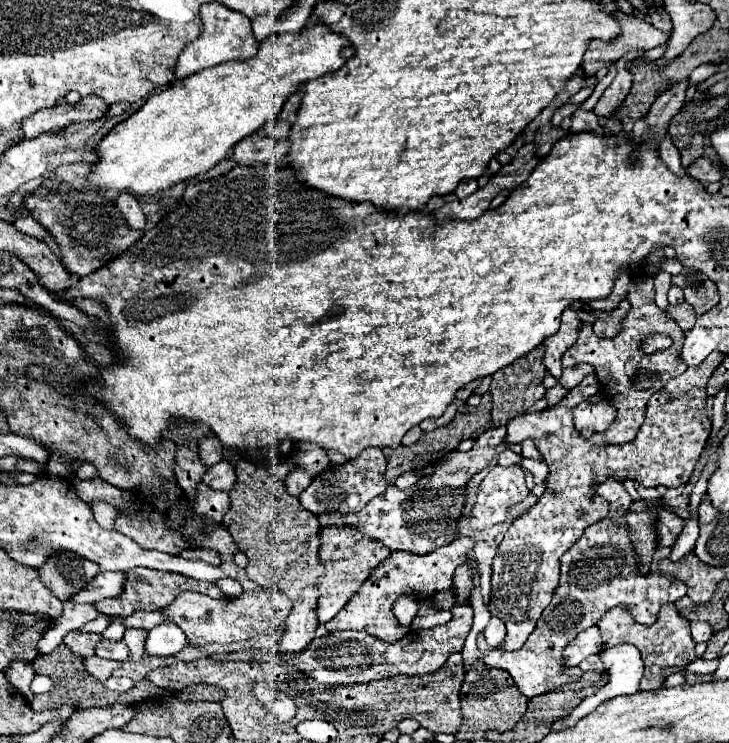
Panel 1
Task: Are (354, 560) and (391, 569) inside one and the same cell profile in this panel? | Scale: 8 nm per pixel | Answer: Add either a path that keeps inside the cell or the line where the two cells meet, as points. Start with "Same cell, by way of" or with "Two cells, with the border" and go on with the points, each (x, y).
Two cells, with the border (348, 600), (351, 600), (351, 597), (359, 591), (360, 586), (368, 579), (368, 576), (380, 564), (383, 564), (384, 560), (388, 559), (391, 551)

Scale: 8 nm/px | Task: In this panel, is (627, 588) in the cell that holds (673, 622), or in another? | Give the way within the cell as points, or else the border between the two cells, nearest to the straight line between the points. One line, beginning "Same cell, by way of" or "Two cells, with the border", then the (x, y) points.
Two cells, with the border (610, 610), (615, 607), (624, 607), (630, 612), (636, 622), (652, 625), (658, 619), (658, 612), (661, 607), (664, 607), (666, 604), (675, 603)

